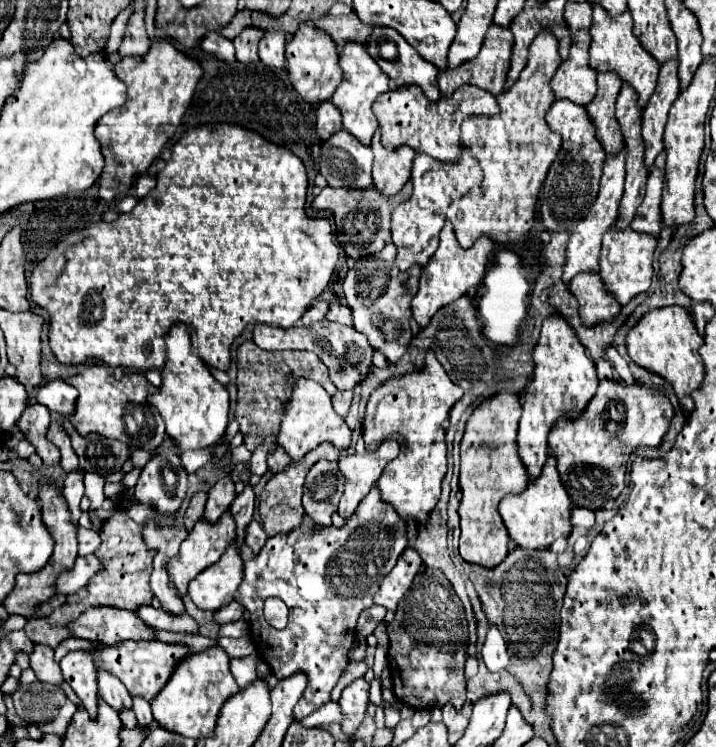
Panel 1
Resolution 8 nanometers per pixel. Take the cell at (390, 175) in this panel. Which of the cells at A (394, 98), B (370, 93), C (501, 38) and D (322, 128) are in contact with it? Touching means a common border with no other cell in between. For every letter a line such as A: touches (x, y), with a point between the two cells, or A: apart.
A: touches (396, 148)
B: touches (372, 137)
C: apart
D: apart

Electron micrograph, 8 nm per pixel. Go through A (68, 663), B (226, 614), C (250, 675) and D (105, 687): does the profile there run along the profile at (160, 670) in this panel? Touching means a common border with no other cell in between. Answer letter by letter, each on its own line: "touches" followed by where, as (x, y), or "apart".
A: touches (93, 661)
B: apart
C: apart
D: touches (118, 679)

